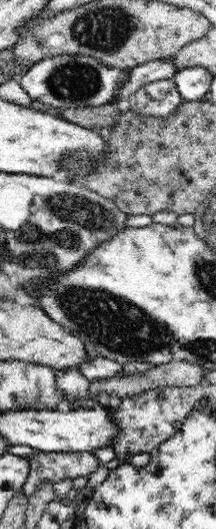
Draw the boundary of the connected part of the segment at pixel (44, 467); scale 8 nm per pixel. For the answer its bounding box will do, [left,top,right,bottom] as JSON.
[22,452,100,499]

